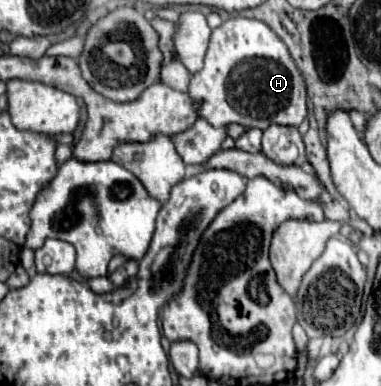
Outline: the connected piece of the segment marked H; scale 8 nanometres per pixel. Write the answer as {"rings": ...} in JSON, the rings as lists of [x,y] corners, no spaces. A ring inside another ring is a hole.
{"rings":[[[230,17],[212,31],[204,67],[194,73],[188,93],[204,101],[200,115],[214,127],[230,123],[258,129],[272,123],[298,127],[308,113],[306,85],[286,43],[258,19]]]}

